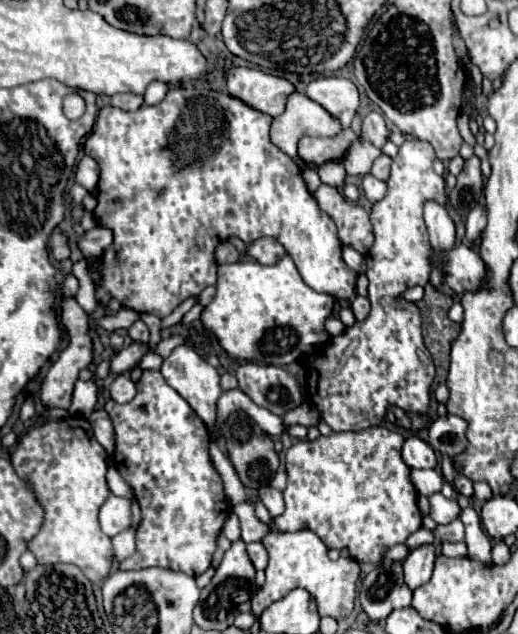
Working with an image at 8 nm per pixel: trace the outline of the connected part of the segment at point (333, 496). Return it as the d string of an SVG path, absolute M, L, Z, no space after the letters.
M370 427L364 431L342 431L316 441L298 441L286 451L288 487L284 489L286 509L272 523L262 523L248 501L234 507L240 519L242 541L264 539L270 531L314 531L328 549L350 549L356 561L378 563L382 553L404 543L420 523L416 489L410 483L410 469L400 457L402 435Z

